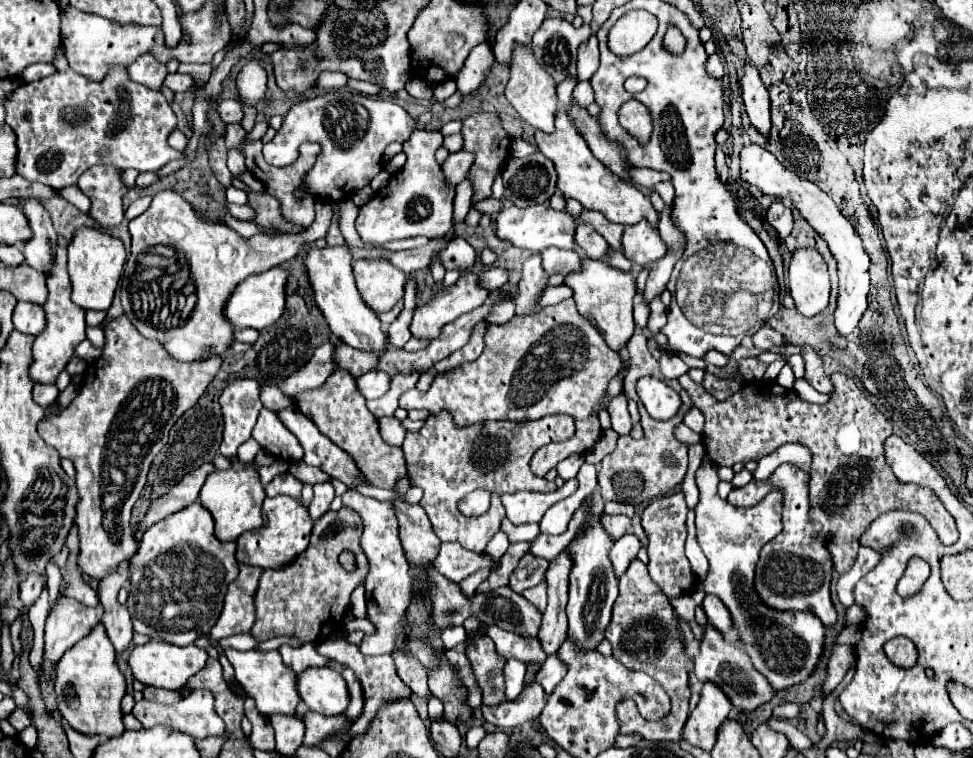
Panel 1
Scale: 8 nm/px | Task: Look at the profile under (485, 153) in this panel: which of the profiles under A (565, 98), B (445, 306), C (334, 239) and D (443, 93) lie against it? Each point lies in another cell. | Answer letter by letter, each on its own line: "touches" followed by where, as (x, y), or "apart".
A: apart
B: apart
C: apart
D: apart

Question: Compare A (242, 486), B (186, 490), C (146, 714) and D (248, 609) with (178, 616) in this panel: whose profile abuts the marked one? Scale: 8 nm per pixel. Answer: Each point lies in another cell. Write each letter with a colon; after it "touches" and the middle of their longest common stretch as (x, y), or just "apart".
A: touches (214, 524)
B: touches (167, 515)
C: apart
D: touches (223, 598)

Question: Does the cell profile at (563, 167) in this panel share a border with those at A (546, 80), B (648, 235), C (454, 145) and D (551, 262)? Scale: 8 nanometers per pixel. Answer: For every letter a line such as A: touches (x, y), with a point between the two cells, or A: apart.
A: touches (554, 125)
B: touches (640, 221)
C: apart
D: apart

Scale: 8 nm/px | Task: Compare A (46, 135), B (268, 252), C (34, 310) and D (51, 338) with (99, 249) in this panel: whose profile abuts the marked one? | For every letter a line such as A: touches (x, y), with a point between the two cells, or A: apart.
A: apart
B: touches (122, 271)
C: apart
D: touches (70, 282)

